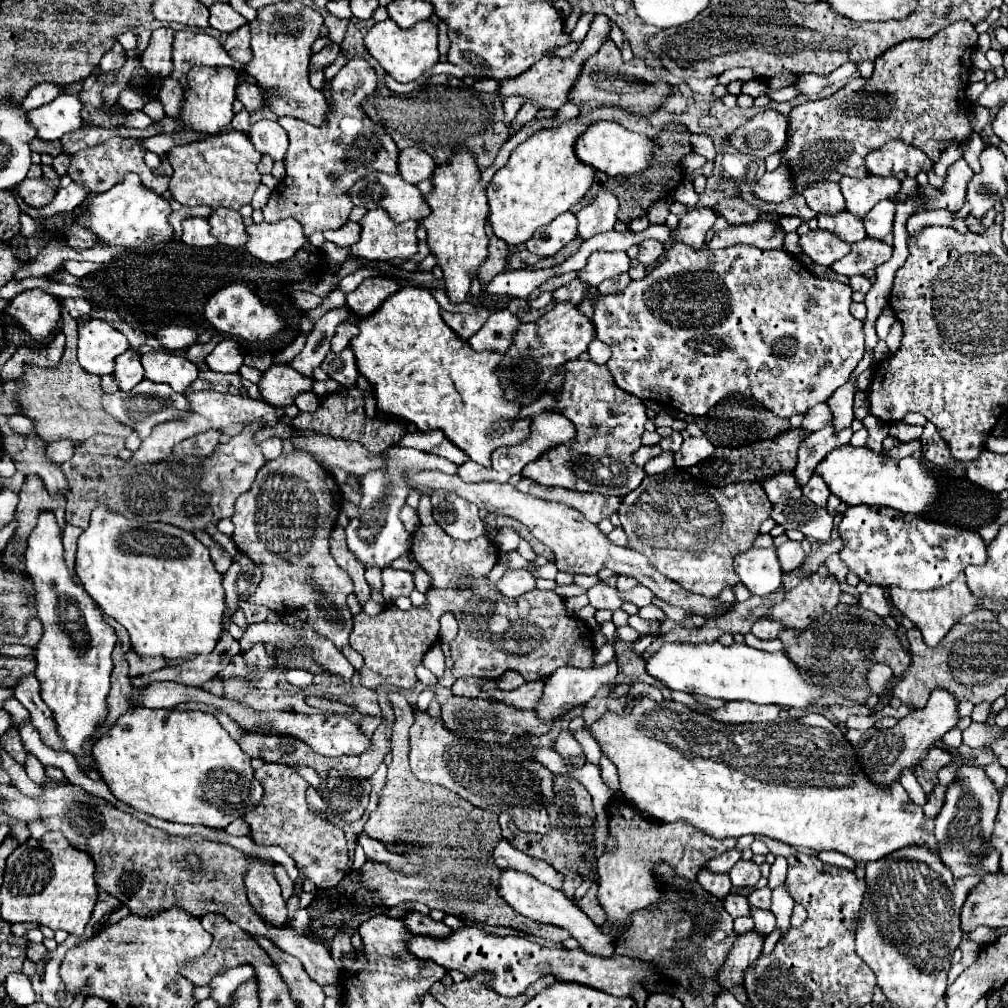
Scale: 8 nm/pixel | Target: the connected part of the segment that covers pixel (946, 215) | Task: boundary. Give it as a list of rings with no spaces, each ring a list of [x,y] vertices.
[[[944,208],[942,210],[928,210],[928,212],[918,212],[912,218],[908,218],[906,228],[908,228],[908,234],[914,236],[914,234],[918,234],[918,230],[922,226],[952,226],[954,220],[956,220],[956,214],[948,212]]]

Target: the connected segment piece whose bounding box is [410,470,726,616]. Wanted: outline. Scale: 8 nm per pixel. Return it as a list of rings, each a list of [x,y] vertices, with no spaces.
[[[436,470],[436,472],[420,472],[420,474],[412,476],[410,484],[418,492],[424,492],[424,494],[430,494],[432,490],[434,492],[456,492],[458,496],[466,498],[468,502],[474,502],[478,508],[486,508],[488,512],[504,514],[504,516],[520,520],[542,544],[552,548],[554,564],[558,566],[560,572],[568,572],[574,576],[574,574],[598,574],[602,568],[610,568],[614,574],[626,574],[630,578],[636,578],[638,584],[644,584],[646,588],[650,588],[664,602],[680,606],[686,612],[700,614],[700,616],[704,616],[704,612],[712,612],[712,608],[726,606],[726,602],[722,602],[720,598],[708,598],[708,596],[700,596],[696,592],[688,592],[674,580],[668,580],[666,576],[662,576],[660,572],[656,572],[656,568],[652,568],[648,564],[648,558],[644,554],[640,554],[628,546],[612,544],[608,540],[608,536],[602,534],[596,524],[586,520],[586,516],[582,512],[576,512],[576,508],[568,508],[566,504],[560,504],[560,502],[542,500],[538,496],[522,494],[510,482],[508,484],[502,484],[502,482],[464,484],[460,480],[460,476],[448,476],[448,474],[442,474]]]

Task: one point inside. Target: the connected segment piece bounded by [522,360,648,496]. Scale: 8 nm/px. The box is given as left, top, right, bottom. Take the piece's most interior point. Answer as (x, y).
(610, 422)

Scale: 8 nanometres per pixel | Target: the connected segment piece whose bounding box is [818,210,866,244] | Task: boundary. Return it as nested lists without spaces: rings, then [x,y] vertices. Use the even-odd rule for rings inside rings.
[[[846,210],[838,212],[836,216],[818,216],[818,226],[822,230],[830,230],[830,232],[838,234],[842,240],[846,240],[850,244],[860,242],[860,240],[866,238],[862,220],[852,216],[852,214],[848,214]]]

